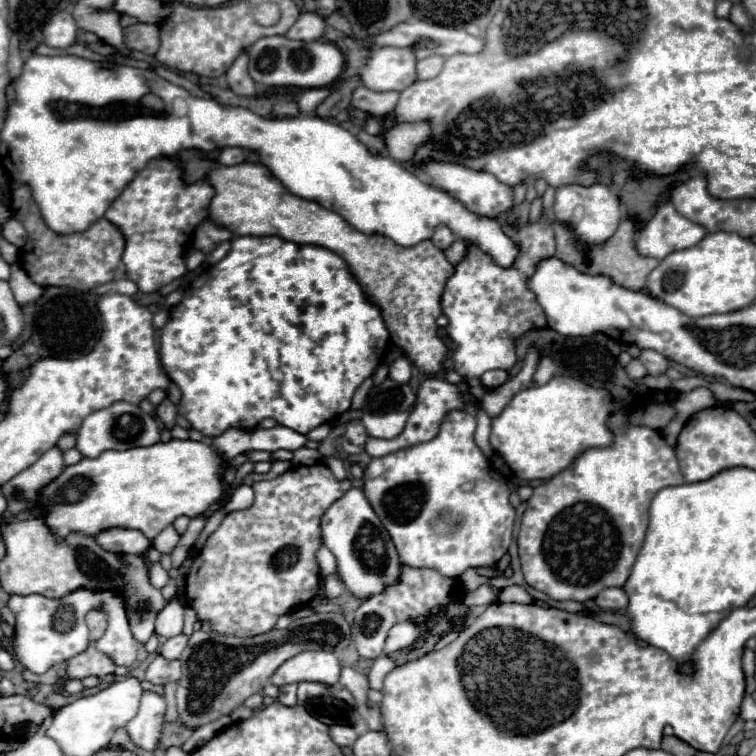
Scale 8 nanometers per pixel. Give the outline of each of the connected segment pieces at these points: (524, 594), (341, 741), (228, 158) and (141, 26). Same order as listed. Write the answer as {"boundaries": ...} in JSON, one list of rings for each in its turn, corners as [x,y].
{"boundaries":[[[[520,585],[504,587],[500,593],[500,601],[504,603],[534,603],[534,597]]],[[[332,725],[330,727],[330,737],[340,745],[340,747],[352,747],[352,743],[358,739],[356,731],[350,725]]],[[[238,147],[220,149],[220,155],[218,155],[218,163],[222,165],[236,165],[236,163],[242,163],[244,159],[246,159],[246,151]]],[[[134,23],[124,29],[124,41],[130,49],[154,55],[160,47],[160,25],[156,23]]]]}

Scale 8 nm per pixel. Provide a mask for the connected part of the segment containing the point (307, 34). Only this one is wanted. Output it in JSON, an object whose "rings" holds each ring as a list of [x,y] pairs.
{"rings":[[[304,13],[298,21],[288,29],[288,39],[300,41],[316,41],[324,35],[324,19],[318,13]]]}

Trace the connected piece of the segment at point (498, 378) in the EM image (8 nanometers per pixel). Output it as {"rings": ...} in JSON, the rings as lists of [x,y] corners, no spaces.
{"rings":[[[486,371],[486,373],[482,375],[482,383],[484,383],[484,387],[488,387],[488,389],[494,389],[494,387],[502,385],[506,379],[508,379],[508,373],[506,373],[506,371]]]}

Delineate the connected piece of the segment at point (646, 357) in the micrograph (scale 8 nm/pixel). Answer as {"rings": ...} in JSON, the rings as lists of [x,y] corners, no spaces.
{"rings":[[[642,349],[640,355],[638,355],[638,359],[640,359],[640,363],[648,369],[650,375],[660,375],[660,373],[664,373],[666,367],[668,367],[668,359],[662,357],[662,355],[656,353],[656,351]]]}

